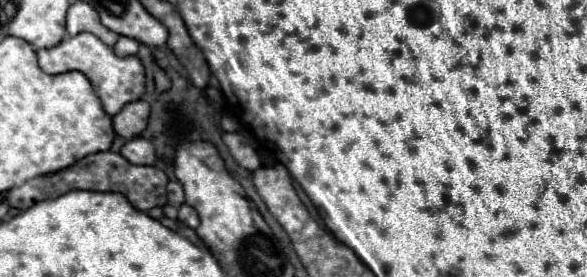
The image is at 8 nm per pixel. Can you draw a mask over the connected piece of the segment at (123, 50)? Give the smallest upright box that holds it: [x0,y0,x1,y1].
[113,36,139,58]

